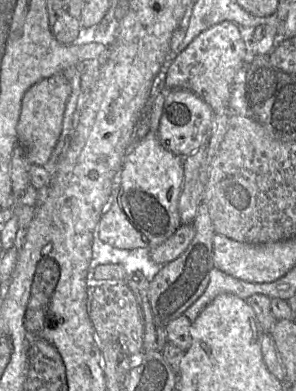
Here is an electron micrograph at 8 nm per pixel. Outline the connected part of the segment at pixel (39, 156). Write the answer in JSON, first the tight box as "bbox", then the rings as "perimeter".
{"bbox":[16,73,71,166],"perimeter":[[[63,73],[42,79],[25,92],[16,131],[18,143],[24,147],[31,164],[43,166],[48,163],[62,132],[63,115],[70,94],[71,85]]]}

